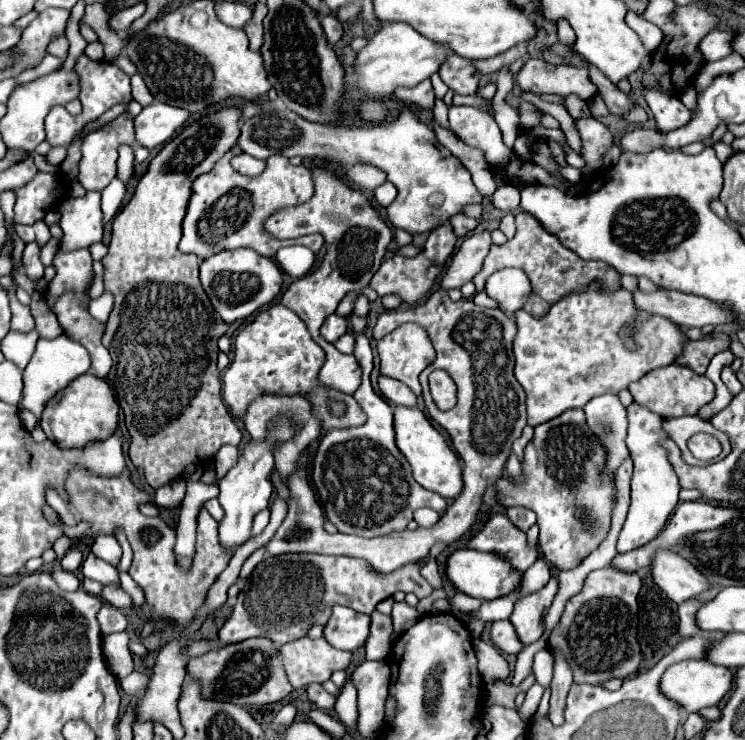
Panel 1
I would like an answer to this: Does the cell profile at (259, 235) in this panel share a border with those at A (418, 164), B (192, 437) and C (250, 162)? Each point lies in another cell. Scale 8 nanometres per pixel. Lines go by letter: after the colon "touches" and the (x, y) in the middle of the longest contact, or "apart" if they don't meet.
A: touches (280, 155)
B: touches (186, 210)
C: touches (242, 173)

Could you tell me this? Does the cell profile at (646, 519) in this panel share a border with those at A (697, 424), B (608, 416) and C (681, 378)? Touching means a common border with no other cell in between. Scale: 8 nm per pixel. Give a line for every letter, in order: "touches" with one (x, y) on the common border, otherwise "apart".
A: touches (664, 429)
B: touches (626, 432)
C: touches (648, 409)

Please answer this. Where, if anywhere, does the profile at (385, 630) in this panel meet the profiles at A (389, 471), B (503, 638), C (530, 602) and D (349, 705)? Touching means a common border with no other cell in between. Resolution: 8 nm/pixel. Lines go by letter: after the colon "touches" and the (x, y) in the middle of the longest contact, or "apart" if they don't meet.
A: apart
B: apart
C: apart
D: apart

